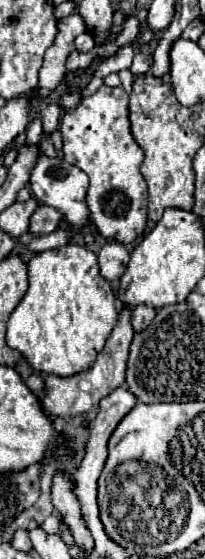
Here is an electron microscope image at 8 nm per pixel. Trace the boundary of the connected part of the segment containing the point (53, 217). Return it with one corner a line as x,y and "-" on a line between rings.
39,206
31,216
29,232
33,232
35,236
45,236
57,230
59,222
61,222
61,214
57,214
57,210
53,210
51,206

